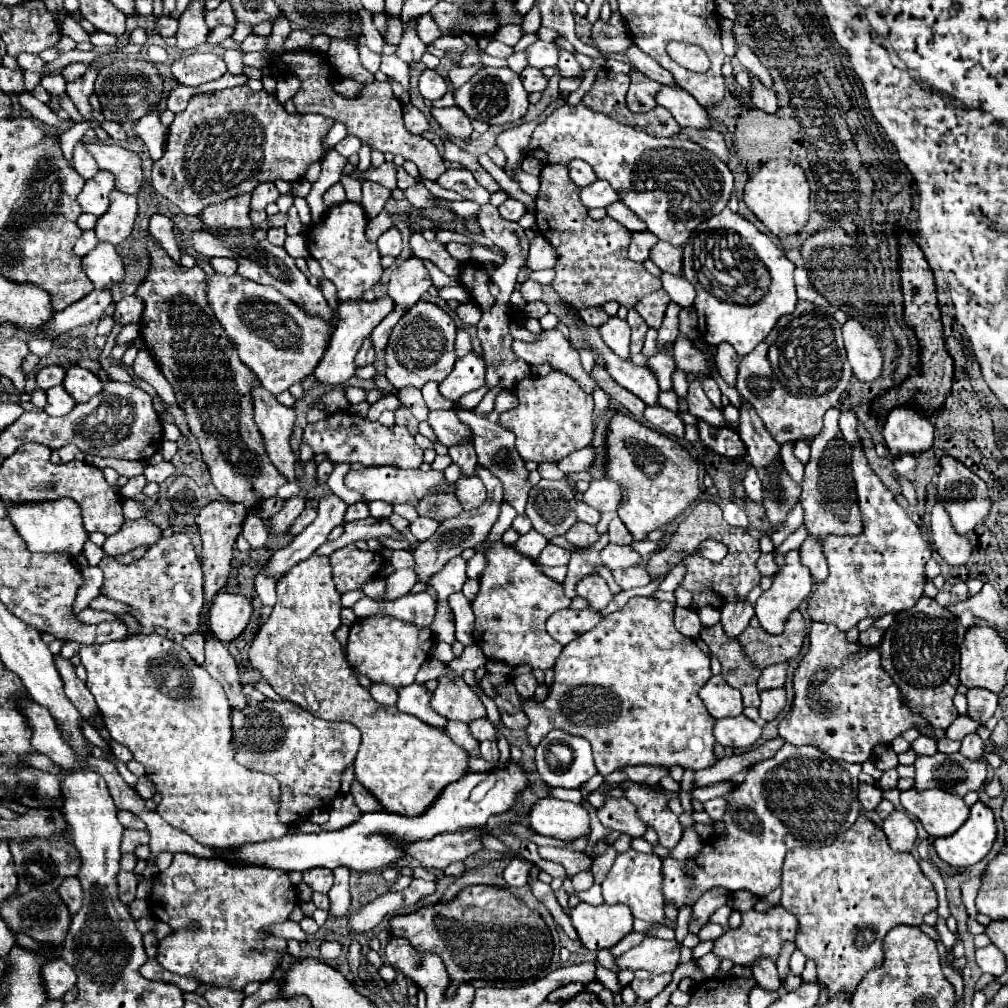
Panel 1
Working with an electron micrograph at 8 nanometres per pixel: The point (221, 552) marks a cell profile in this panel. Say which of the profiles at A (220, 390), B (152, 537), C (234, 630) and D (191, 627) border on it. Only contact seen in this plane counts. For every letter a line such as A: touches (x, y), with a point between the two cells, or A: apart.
A: touches (238, 503)
B: apart
C: touches (213, 597)
D: touches (202, 582)

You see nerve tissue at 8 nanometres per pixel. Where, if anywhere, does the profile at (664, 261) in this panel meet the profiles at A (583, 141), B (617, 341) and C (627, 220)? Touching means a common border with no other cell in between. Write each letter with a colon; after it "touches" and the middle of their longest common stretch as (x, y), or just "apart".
A: touches (670, 244)
B: apart
C: apart

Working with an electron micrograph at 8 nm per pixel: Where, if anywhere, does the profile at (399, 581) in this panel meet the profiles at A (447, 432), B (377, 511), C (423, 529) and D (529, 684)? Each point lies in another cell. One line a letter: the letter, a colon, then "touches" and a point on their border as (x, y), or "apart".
A: apart
B: apart
C: apart
D: apart

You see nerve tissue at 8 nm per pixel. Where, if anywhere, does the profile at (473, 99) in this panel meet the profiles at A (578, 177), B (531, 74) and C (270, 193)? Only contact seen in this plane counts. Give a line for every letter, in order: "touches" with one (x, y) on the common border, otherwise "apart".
A: apart
B: touches (522, 84)
C: apart

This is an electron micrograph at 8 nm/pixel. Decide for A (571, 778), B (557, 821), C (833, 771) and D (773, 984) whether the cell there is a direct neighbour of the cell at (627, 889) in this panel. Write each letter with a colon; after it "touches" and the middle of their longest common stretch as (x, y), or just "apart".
A: apart
B: apart
C: touches (663, 881)
D: apart

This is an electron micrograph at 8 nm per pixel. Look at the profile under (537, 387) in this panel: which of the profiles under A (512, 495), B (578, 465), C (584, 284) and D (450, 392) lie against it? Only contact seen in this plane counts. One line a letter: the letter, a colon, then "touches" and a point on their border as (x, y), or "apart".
A: touches (514, 440)
B: touches (573, 452)
C: apart
D: apart

